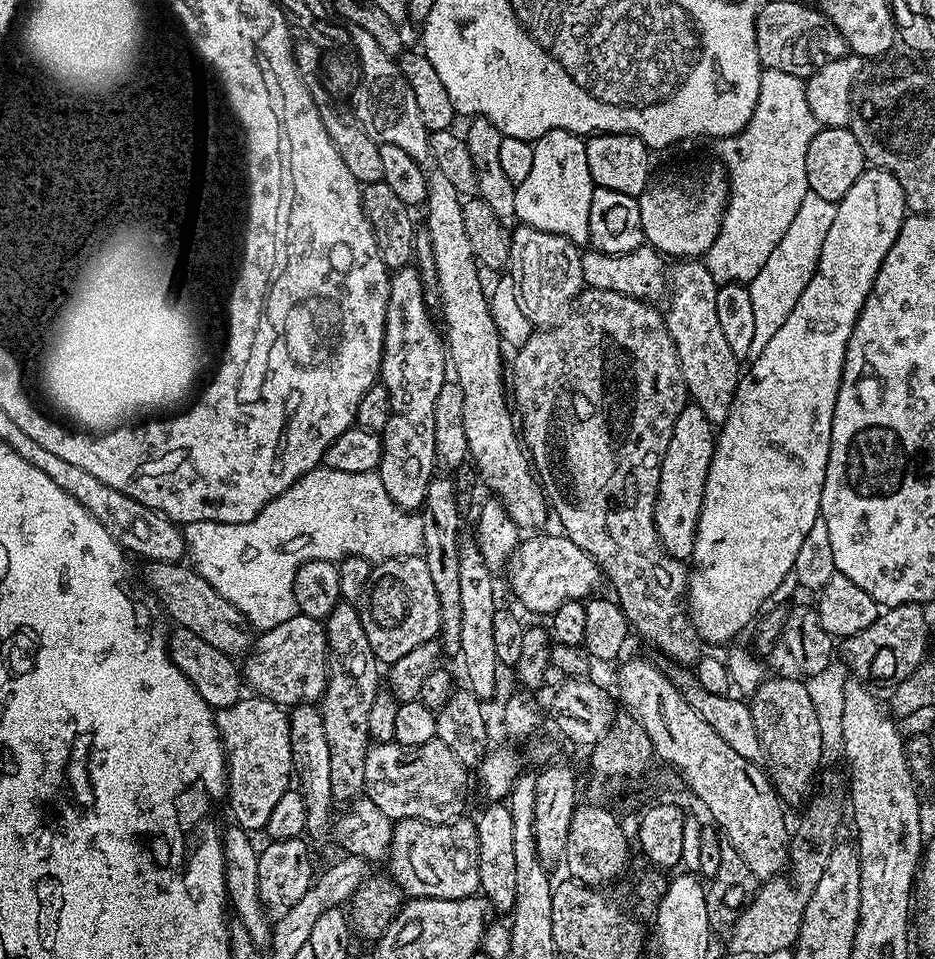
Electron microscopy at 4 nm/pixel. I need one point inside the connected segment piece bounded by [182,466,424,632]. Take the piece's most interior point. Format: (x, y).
(327, 515)

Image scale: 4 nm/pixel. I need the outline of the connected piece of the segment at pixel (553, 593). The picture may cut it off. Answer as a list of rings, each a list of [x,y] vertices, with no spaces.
[[[544,534],[529,535],[532,536],[529,540],[521,539],[506,563],[508,584],[520,599],[521,606],[532,612],[551,614],[571,600],[587,601],[597,591],[595,588],[600,580],[602,584],[600,567],[590,559],[586,550],[582,550],[582,546],[574,546],[568,536],[540,535]]]

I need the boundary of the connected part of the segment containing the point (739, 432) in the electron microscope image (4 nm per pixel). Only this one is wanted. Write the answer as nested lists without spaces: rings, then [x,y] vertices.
[[[869,167],[864,171],[858,178],[858,182],[854,182],[854,186],[850,186],[850,190],[846,190],[844,197],[836,204],[834,223],[831,224],[830,231],[826,233],[826,242],[822,242],[822,254],[818,258],[818,266],[814,270],[806,290],[802,290],[802,298],[798,298],[794,310],[790,310],[790,318],[786,318],[786,322],[782,322],[782,326],[778,326],[774,338],[770,338],[770,342],[766,342],[766,346],[755,357],[756,361],[749,368],[747,365],[746,371],[740,377],[738,390],[734,394],[734,402],[730,406],[730,414],[726,422],[719,425],[718,428],[716,449],[714,450],[714,458],[710,462],[710,474],[706,478],[706,490],[702,498],[702,514],[698,518],[698,530],[696,531],[696,541],[691,559],[692,565],[688,577],[686,603],[694,626],[700,632],[700,639],[705,645],[731,645],[733,643],[731,640],[744,627],[747,626],[748,628],[760,616],[766,604],[764,600],[770,599],[783,586],[784,579],[787,578],[788,580],[793,575],[798,550],[801,549],[802,542],[810,531],[810,526],[814,526],[814,522],[820,519],[822,486],[826,478],[826,462],[830,458],[832,419],[834,418],[834,406],[838,398],[840,379],[844,369],[846,346],[850,342],[850,334],[858,322],[862,306],[874,286],[874,278],[878,278],[878,270],[882,266],[886,254],[890,254],[890,246],[894,246],[894,242],[902,230],[905,215],[906,205],[898,178],[894,178],[888,172],[883,172],[881,168]]]

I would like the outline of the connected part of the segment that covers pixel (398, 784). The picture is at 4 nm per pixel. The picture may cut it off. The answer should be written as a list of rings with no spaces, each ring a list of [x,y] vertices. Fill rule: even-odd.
[[[438,739],[417,748],[404,748],[395,742],[373,743],[366,754],[364,792],[366,799],[394,822],[418,818],[431,824],[450,824],[465,815],[468,774],[469,769]]]

